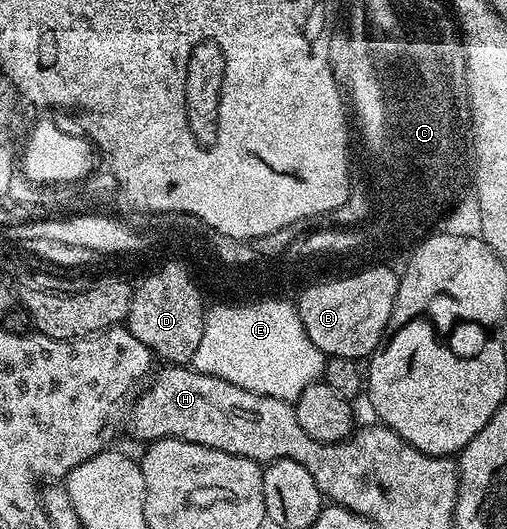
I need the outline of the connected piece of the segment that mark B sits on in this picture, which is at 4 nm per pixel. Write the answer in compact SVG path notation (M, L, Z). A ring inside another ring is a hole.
M385 264L372 265L369 269L336 277L333 281L320 281L304 290L301 288L298 308L310 343L328 357L371 358L372 352L380 348L389 328L397 284L397 270Z

